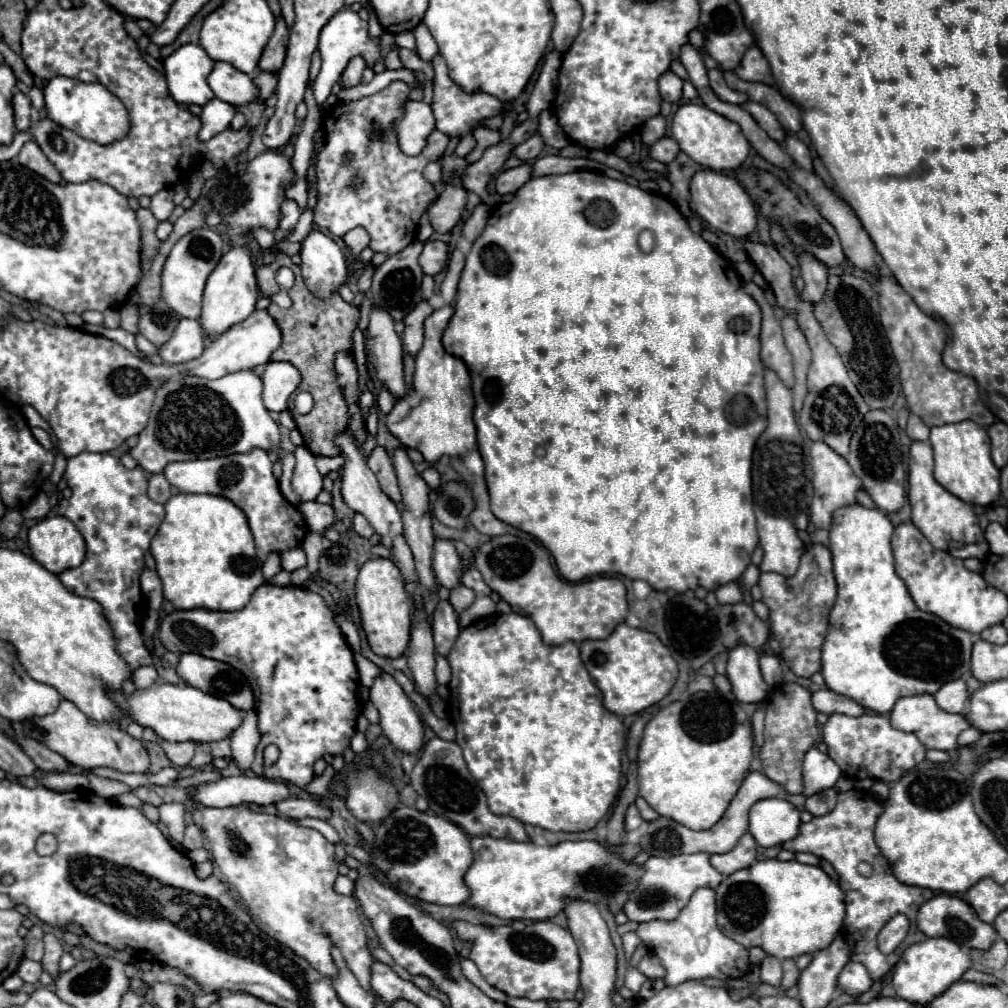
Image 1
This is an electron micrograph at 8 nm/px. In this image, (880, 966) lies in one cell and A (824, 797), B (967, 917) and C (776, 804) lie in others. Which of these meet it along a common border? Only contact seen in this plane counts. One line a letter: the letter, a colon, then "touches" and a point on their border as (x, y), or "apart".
A: touches (831, 810)
B: touches (917, 914)
C: touches (794, 837)

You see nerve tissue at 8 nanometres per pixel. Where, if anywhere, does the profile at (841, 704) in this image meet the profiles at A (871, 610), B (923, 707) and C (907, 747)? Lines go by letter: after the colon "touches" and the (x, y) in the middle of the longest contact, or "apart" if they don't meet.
A: touches (847, 697)
B: apart
C: touches (847, 715)

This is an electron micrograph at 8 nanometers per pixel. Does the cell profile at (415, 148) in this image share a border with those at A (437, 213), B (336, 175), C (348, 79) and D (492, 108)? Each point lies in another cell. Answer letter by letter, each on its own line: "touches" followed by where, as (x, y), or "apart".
A: apart
B: touches (395, 133)
C: apart
D: touches (433, 115)

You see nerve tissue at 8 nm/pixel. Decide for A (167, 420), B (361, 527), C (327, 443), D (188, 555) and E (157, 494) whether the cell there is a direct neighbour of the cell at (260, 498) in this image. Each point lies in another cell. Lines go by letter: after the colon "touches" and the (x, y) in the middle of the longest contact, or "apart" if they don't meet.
A: touches (215, 457)
B: apart
C: apart
D: touches (237, 507)
E: touches (168, 481)

